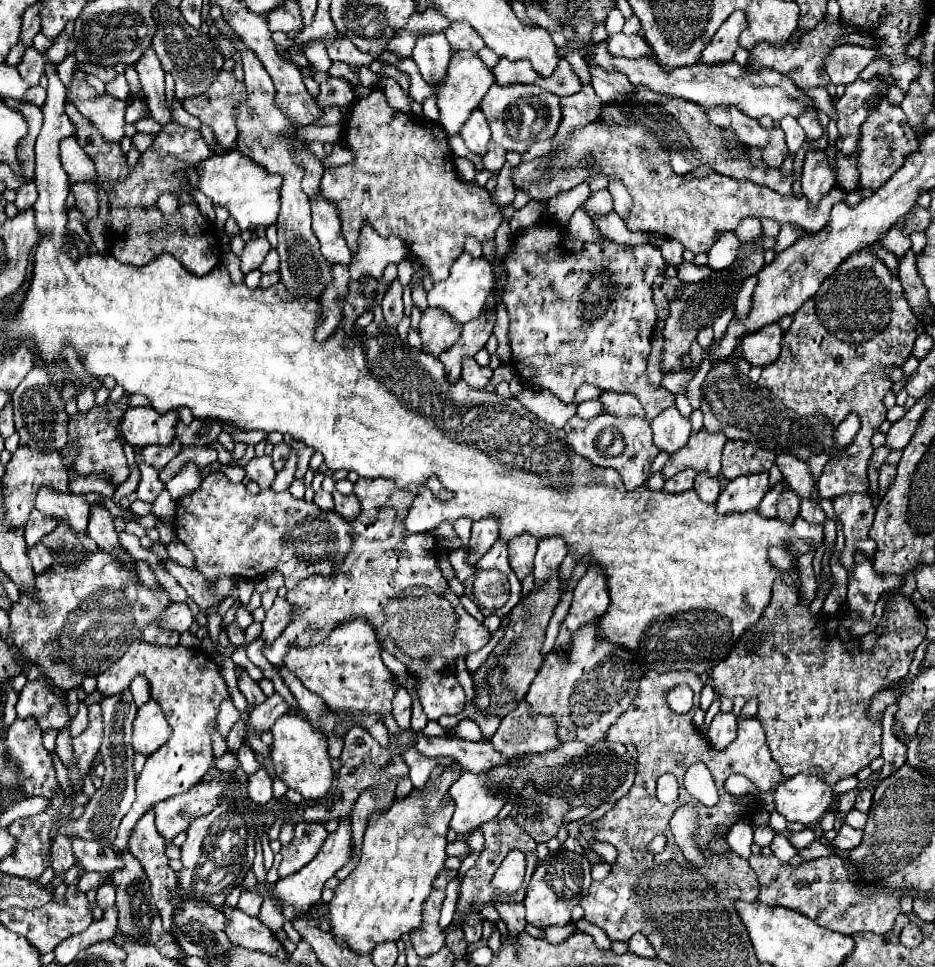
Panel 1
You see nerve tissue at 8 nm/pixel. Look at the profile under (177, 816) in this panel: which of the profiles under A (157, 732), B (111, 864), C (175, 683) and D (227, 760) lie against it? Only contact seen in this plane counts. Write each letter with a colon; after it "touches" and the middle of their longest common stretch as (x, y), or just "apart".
A: apart
B: apart
C: touches (179, 794)
D: touches (224, 770)

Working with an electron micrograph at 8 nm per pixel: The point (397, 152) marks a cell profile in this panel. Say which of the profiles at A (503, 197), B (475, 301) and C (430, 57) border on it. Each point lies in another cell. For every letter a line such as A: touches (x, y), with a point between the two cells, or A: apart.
A: touches (494, 203)
B: touches (449, 268)
C: apart

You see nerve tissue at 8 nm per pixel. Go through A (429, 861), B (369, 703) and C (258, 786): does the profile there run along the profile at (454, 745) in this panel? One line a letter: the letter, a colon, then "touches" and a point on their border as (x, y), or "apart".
A: touches (459, 765)
B: apart
C: apart

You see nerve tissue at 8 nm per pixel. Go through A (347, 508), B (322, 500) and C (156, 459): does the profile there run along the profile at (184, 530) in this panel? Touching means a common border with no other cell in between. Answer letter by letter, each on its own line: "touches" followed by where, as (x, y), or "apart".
A: touches (341, 515)
B: touches (319, 508)
C: apart

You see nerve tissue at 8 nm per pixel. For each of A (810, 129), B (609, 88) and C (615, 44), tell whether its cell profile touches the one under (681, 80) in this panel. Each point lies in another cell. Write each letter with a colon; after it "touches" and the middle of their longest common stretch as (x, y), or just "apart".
A: touches (805, 111)
B: touches (613, 71)
C: touches (624, 57)

